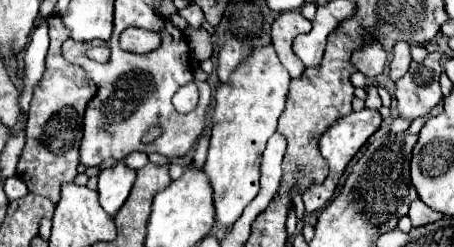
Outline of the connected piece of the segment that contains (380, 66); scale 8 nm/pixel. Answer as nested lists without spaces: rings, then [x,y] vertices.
[[[365,44],[359,52],[351,56],[355,68],[365,74],[367,78],[375,78],[384,71],[387,64],[387,52],[381,44]]]

